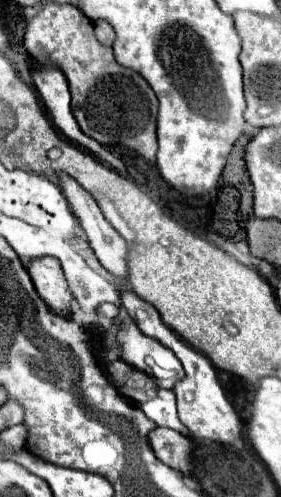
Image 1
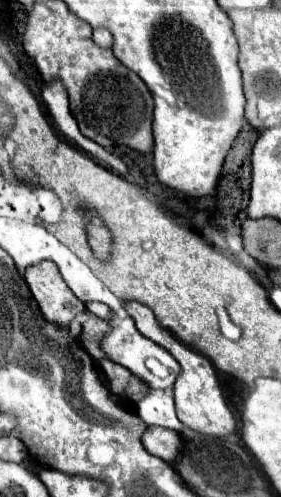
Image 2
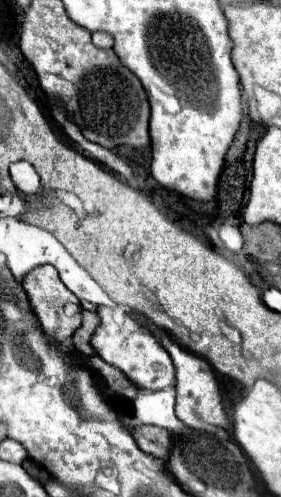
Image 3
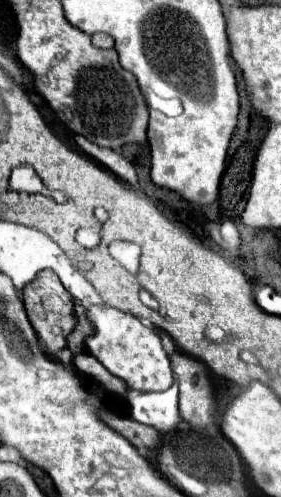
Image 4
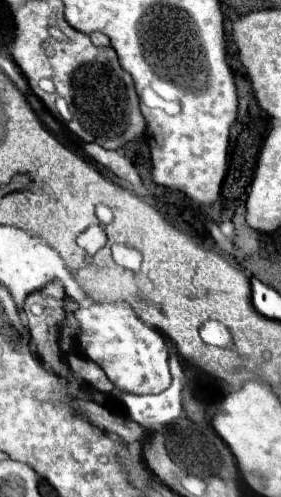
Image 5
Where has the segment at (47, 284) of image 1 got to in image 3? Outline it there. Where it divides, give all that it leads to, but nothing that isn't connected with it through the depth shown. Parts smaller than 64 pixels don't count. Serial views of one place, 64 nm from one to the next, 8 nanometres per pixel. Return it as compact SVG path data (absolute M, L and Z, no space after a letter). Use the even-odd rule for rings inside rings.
M40 266L34 268L22 282L28 300L30 300L30 308L36 314L44 334L52 340L52 342L64 342L66 338L70 338L74 334L74 330L80 326L80 300L62 284L58 272L54 266Z

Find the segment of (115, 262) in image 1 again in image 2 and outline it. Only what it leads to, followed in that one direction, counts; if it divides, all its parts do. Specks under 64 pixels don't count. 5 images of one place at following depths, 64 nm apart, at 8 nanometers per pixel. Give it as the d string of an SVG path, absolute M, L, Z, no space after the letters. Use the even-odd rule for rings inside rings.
M92 216L92 218L90 218L90 224L88 224L88 240L90 240L90 246L92 246L94 254L96 254L98 258L106 260L108 254L110 254L112 242L110 242L108 230L104 228L104 224L100 222L98 216Z

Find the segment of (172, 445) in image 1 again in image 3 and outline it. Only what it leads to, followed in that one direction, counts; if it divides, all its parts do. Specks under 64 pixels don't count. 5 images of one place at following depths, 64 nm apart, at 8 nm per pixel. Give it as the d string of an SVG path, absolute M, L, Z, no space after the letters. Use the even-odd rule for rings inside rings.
M128 426L130 434L134 436L138 448L146 454L156 458L168 458L170 450L170 434L164 428L154 426Z

